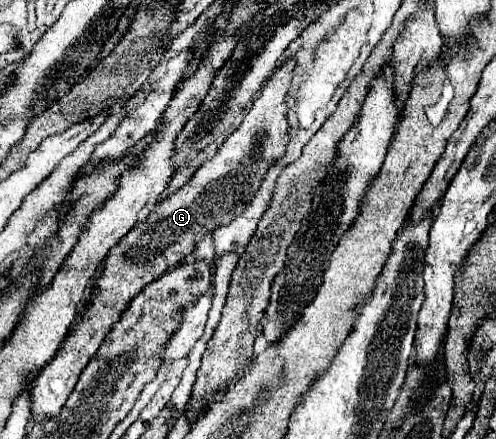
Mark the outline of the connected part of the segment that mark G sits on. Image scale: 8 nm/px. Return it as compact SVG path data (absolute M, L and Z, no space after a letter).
M288 57L264 83L260 97L254 99L240 127L218 147L216 155L206 161L182 189L164 197L146 221L136 223L130 233L110 249L96 279L100 289L98 297L92 301L92 307L84 319L72 325L50 365L46 365L30 383L30 419L34 423L52 419L60 413L70 391L74 391L78 375L98 351L102 339L106 339L110 333L110 327L118 323L122 311L126 311L130 305L130 299L134 299L134 295L138 295L148 283L162 277L170 267L176 267L186 255L190 255L206 231L210 233L216 227L228 225L234 217L244 213L246 205L260 189L268 169L286 155L286 145L290 141L286 95L290 91L294 67L294 57Z

